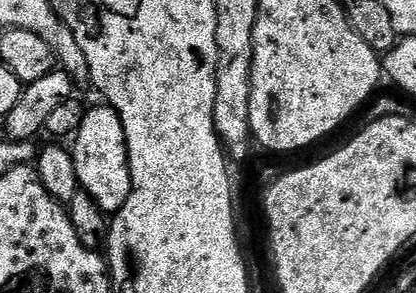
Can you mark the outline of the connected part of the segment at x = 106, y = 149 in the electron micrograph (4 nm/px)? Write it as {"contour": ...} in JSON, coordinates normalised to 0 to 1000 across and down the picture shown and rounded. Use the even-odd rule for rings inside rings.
{"contour":[[[238,358],[224,375],[221,365],[204,372],[192,447],[180,457],[168,509],[178,573],[188,587],[192,642],[216,669],[226,669],[226,696],[236,696],[236,710],[245,710],[252,734],[274,737],[288,720],[293,696],[303,696],[317,652],[308,495],[298,427],[284,382],[272,362]]]}

